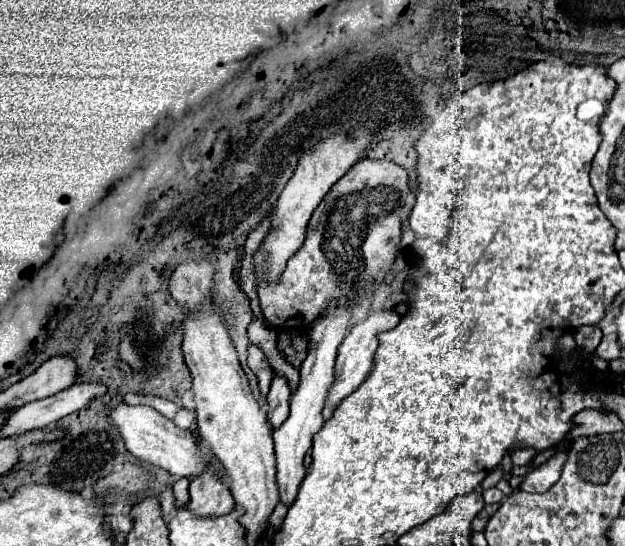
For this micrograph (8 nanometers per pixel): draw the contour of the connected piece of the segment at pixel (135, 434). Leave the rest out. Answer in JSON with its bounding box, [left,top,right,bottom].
[108,404,226,480]

